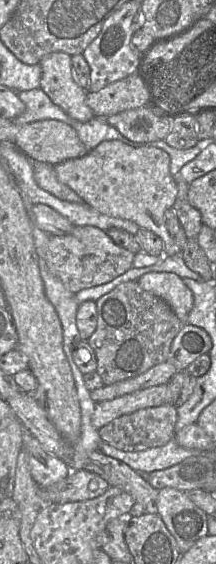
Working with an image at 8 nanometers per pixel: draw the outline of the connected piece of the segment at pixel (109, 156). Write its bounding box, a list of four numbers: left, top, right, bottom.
[53,140,182,256]

